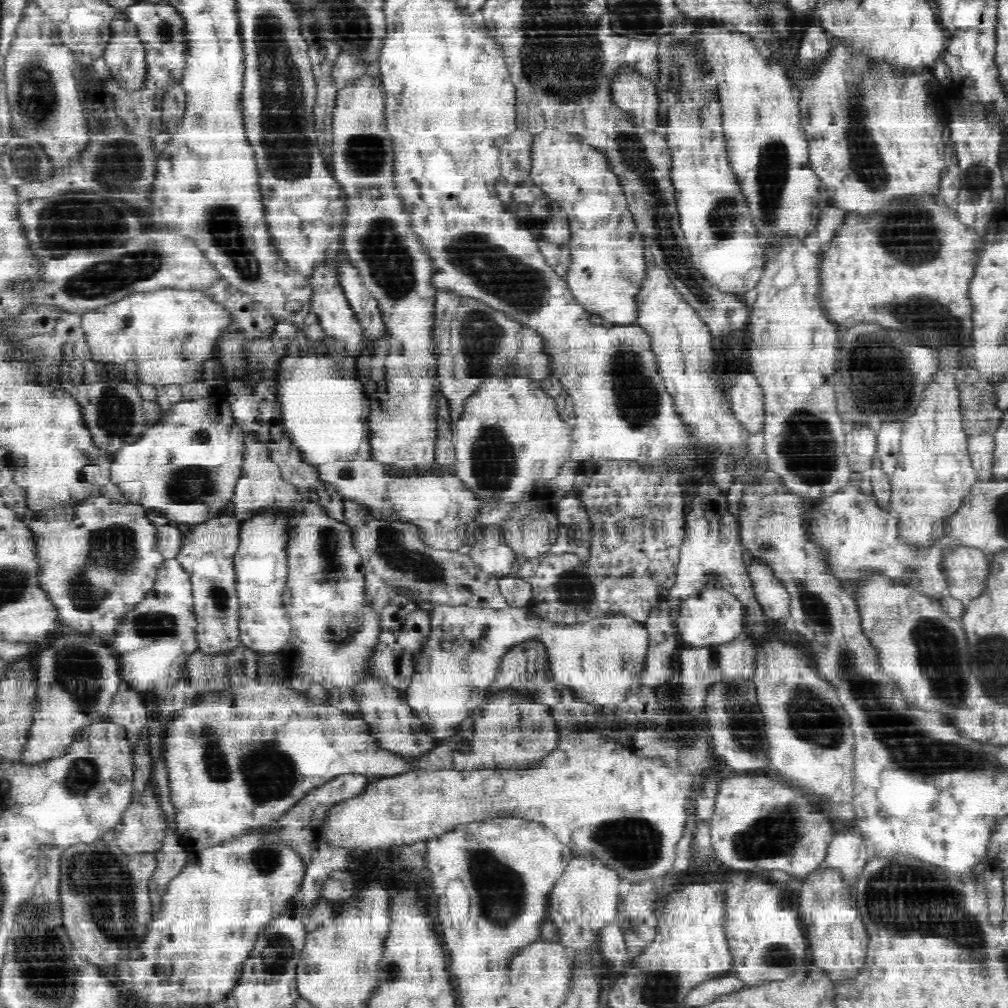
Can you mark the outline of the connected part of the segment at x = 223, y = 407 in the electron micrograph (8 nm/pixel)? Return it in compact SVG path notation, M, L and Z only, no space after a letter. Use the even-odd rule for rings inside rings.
M221 395L179 402L158 426L150 427L136 442L125 444L114 454L112 482L122 488L123 502L162 508L171 523L204 524L220 516L233 501L236 483L243 474L246 439L244 429L234 422L230 403ZM176 502L198 506L172 506Z

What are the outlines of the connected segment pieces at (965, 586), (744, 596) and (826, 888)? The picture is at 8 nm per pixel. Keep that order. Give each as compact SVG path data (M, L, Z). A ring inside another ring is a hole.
M952 549L943 561L948 594L965 602L981 597L987 587L990 563L990 556L978 549Z
M702 470L698 478L700 488L697 488L696 497L691 502L691 511L685 517L685 539L681 546L675 581L669 590L668 599L671 606L676 609L682 602L682 598L702 588L710 585L724 586L726 590L733 592L741 599L745 606L746 629L758 638L758 634L762 635L762 632L766 632L767 618L754 597L752 581L742 559L744 546L739 533L741 526L739 521L727 511L726 496L719 496L716 490L712 490L706 478L708 477ZM709 574L716 574L718 578L709 580L707 578Z
M822 871L813 877L802 879L803 887L799 895L799 913L802 915L802 924L806 926L807 938L810 946L814 946L812 960L822 968L834 968L830 978L840 984L844 980L858 978L868 954L868 934L864 922L854 904L854 890L842 883L836 871ZM840 970L840 972L838 972Z

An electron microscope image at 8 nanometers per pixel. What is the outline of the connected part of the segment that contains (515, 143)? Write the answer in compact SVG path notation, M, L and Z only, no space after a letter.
M518 130L506 138L506 144L502 146L500 156L501 174L512 184L530 180L532 170L532 140L534 134L528 130Z

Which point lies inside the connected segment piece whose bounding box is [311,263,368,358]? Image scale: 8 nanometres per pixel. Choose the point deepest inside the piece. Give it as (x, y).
(335, 316)

